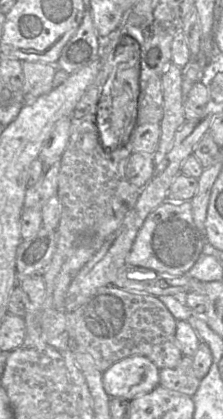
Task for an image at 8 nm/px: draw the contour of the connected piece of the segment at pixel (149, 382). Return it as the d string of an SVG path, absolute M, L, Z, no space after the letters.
M133 355L115 362L103 372L102 380L110 397L132 400L160 385L160 369L147 357Z

